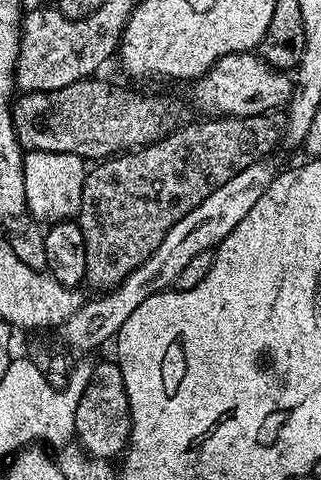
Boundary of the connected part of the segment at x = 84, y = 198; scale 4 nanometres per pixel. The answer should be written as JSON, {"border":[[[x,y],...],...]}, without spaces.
{"border":[[[271,114],[203,118],[200,124],[184,123],[164,140],[146,148],[98,161],[85,178],[77,217],[85,234],[86,283],[103,288],[99,290],[110,290],[120,284],[129,273],[137,270],[137,266],[141,266],[141,262],[145,262],[145,258],[149,258],[149,254],[153,254],[153,250],[157,250],[157,246],[161,246],[161,238],[165,238],[165,234],[169,234],[169,230],[173,230],[173,226],[181,222],[193,206],[201,206],[217,186],[225,186],[225,182],[241,174],[241,170],[270,157],[270,152],[280,147],[283,135],[283,124],[275,118]]]}

